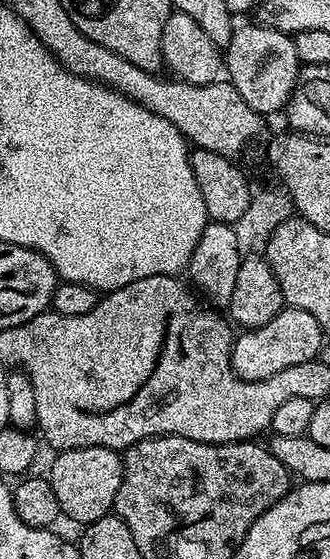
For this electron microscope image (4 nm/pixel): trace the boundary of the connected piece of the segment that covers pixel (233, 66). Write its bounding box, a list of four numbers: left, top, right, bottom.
[222,22,302,114]

